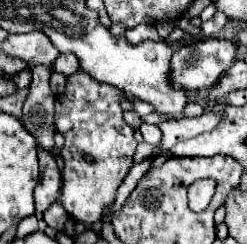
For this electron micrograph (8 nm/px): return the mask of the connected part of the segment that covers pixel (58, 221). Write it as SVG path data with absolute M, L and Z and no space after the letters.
M54 202L46 212L44 212L44 220L50 228L64 228L66 220L68 220L68 214L66 210L62 208L60 202Z

